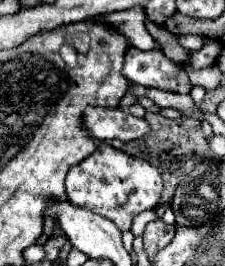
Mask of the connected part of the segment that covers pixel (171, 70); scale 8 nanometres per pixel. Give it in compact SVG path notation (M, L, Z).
M131 46L123 58L123 74L129 82L145 88L159 88L177 94L189 94L193 88L187 72L177 70L177 66L159 48L143 52Z

